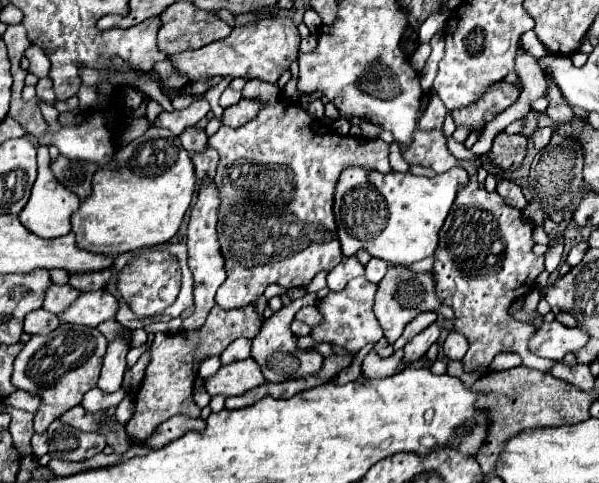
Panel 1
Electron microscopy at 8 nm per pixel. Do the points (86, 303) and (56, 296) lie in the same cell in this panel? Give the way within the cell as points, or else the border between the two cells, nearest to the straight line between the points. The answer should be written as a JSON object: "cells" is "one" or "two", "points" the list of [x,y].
{"cells":"two","points":[[59,316],[63,314],[64,311],[67,311],[68,307],[72,306],[72,303],[76,301],[76,299],[80,296],[81,292]]}

